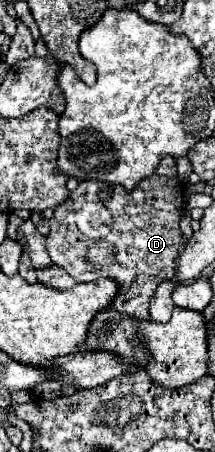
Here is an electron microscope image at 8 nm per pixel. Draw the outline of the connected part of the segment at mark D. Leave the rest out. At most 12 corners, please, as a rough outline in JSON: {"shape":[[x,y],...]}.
{"shape":[[160,160],[132,192],[80,182],[48,252],[76,282],[120,284],[150,320],[172,280],[184,190]]}

